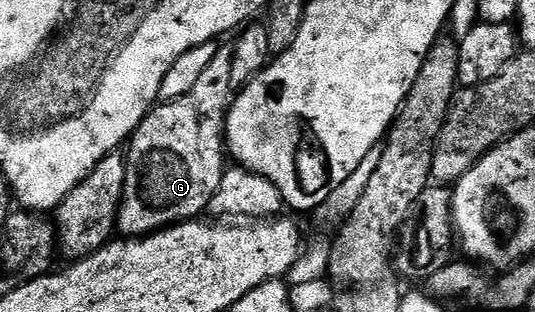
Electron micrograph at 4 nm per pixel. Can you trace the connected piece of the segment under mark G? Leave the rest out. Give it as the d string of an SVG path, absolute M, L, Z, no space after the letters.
M218 46L211 65L207 65L206 71L199 77L199 85L195 85L195 89L191 89L191 93L187 93L181 99L176 99L170 103L157 103L146 115L145 120L137 126L137 130L131 136L131 144L129 151L127 150L127 177L125 178L125 188L123 189L123 197L121 198L121 208L117 210L117 231L125 237L140 237L143 235L152 235L155 231L163 231L166 227L171 227L175 223L184 223L193 221L198 218L197 215L202 210L208 208L211 197L215 197L215 193L221 187L221 178L225 176L227 170L227 144L225 142L225 116L229 114L229 104L235 94L235 90L231 85L231 65L234 48L232 46Z

